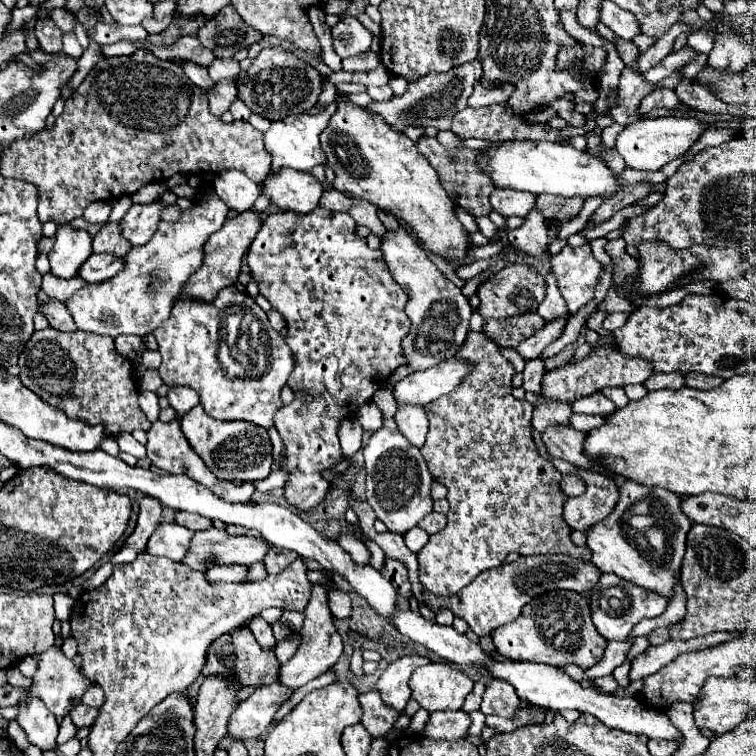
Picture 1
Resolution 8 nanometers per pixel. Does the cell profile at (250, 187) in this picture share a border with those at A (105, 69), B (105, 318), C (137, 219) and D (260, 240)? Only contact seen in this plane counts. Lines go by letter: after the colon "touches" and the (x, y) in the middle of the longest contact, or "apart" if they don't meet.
A: touches (242, 171)
B: touches (219, 197)
C: apart
D: apart

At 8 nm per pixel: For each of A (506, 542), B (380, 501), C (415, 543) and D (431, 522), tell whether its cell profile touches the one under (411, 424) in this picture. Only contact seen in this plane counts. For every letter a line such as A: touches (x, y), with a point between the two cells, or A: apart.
A: touches (428, 426)
B: touches (404, 435)
C: apart
D: apart

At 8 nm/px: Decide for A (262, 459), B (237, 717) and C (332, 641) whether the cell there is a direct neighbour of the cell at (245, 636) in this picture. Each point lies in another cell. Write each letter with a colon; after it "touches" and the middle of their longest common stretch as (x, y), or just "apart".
A: apart
B: touches (268, 685)
C: touches (278, 672)

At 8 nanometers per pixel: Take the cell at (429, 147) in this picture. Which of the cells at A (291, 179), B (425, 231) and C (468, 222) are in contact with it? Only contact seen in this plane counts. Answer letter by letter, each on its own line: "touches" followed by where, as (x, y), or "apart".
A: apart
B: touches (434, 171)
C: touches (465, 210)

